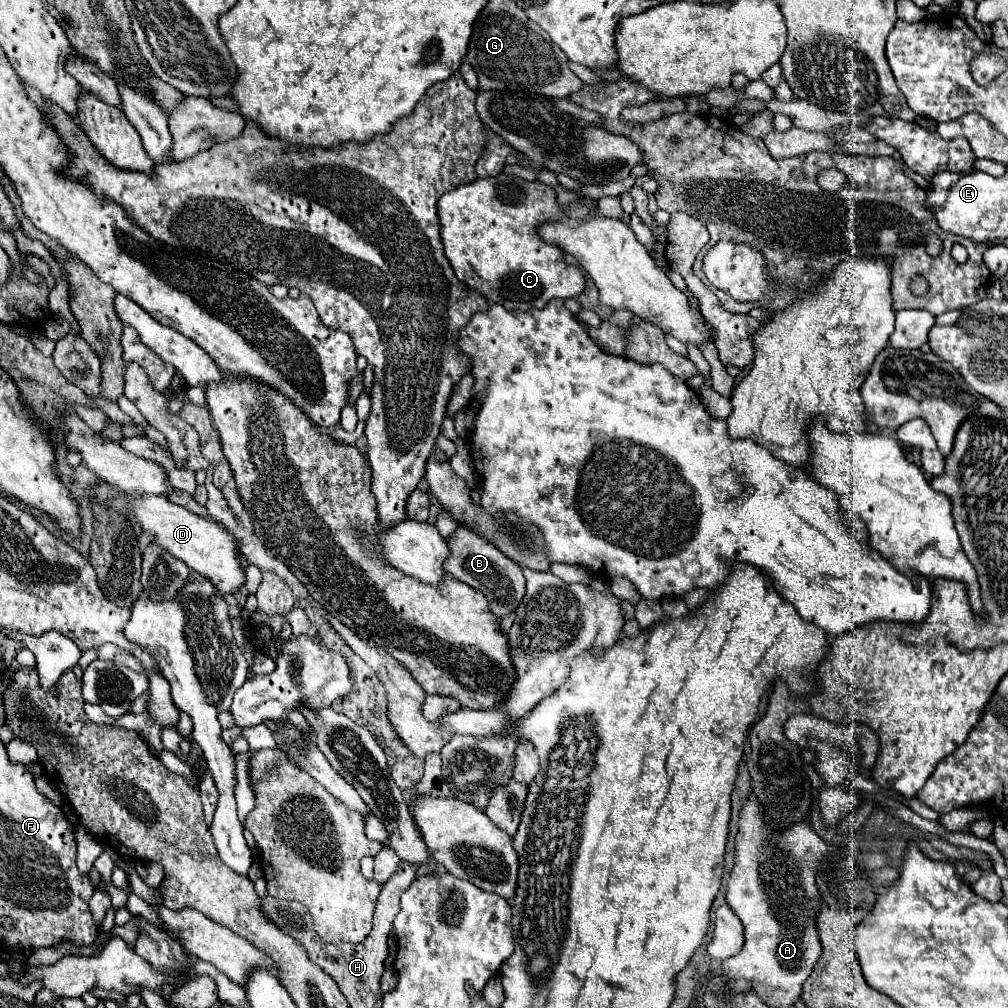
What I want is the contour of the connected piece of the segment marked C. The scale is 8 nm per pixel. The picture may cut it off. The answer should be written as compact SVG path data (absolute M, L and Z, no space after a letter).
M500 173L498 177L476 179L468 185L456 187L450 193L444 193L438 201L438 223L440 237L444 245L446 259L450 261L458 281L480 291L486 301L500 303L506 309L528 311L532 307L544 307L552 299L576 297L584 291L584 273L578 267L564 263L562 251L544 243L536 235L540 221L558 219L560 207L556 203L556 193L552 187L540 181L522 181L520 177Z

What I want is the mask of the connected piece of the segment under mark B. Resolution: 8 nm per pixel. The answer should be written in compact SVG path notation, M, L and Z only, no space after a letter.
M456 527L456 531L446 539L450 555L444 561L444 571L458 581L470 585L476 591L482 591L488 597L490 611L496 615L496 619L504 619L508 613L512 613L524 593L526 593L526 579L522 575L522 569L510 561L502 551L498 551L492 543L482 539L480 535L472 533L468 527Z

